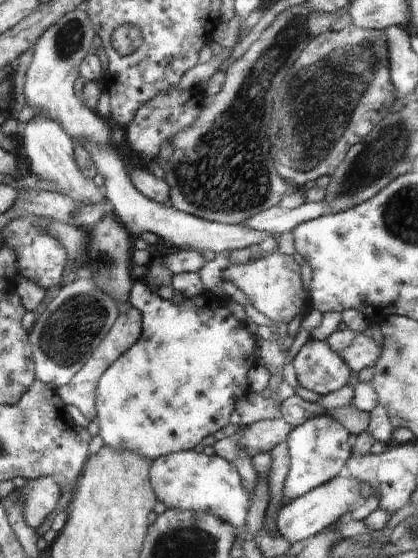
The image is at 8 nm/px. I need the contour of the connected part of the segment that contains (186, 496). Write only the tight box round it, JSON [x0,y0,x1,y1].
[149,450,253,531]

